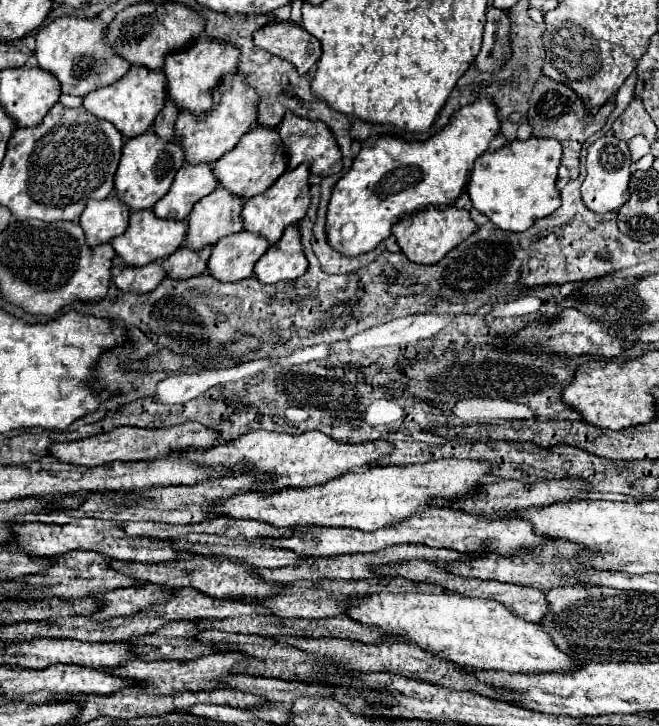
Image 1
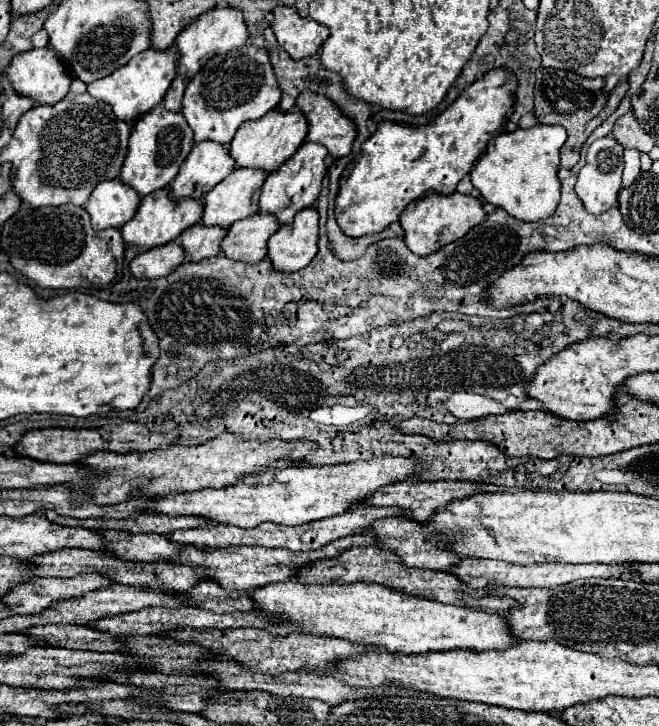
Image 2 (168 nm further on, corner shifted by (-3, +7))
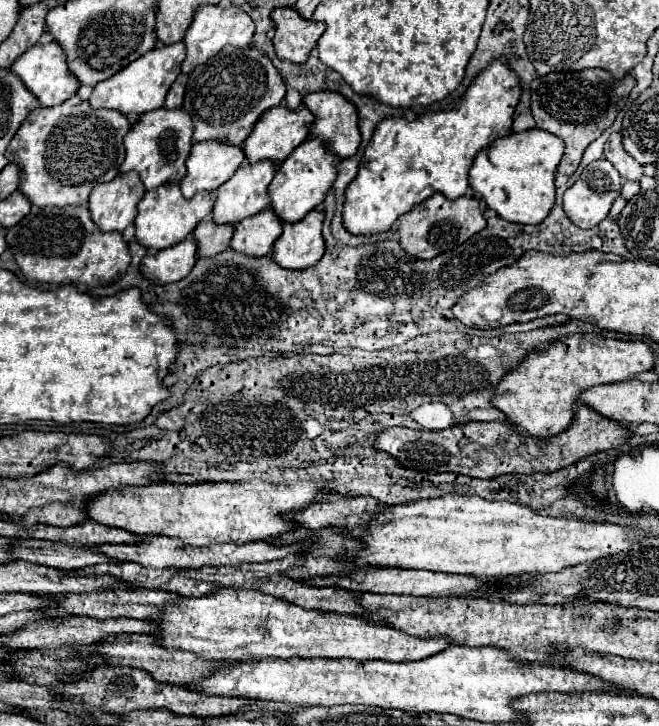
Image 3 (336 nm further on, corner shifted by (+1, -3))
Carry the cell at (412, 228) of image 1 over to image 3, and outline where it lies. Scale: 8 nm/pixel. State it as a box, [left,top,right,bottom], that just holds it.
[397,194,485,260]

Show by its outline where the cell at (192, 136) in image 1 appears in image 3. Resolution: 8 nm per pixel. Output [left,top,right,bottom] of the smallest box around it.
[183,46,285,146]

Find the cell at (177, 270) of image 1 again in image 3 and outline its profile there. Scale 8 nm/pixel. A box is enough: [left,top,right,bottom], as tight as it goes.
[193,222,233,258]

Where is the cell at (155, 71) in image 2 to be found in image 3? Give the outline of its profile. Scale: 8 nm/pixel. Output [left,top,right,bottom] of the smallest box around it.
[89,42,185,116]

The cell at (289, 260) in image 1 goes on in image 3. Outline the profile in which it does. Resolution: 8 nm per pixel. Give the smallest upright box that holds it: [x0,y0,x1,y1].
[271,210,325,270]

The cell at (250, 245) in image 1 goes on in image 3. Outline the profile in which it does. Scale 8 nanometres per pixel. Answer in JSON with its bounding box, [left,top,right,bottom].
[231,210,281,258]

